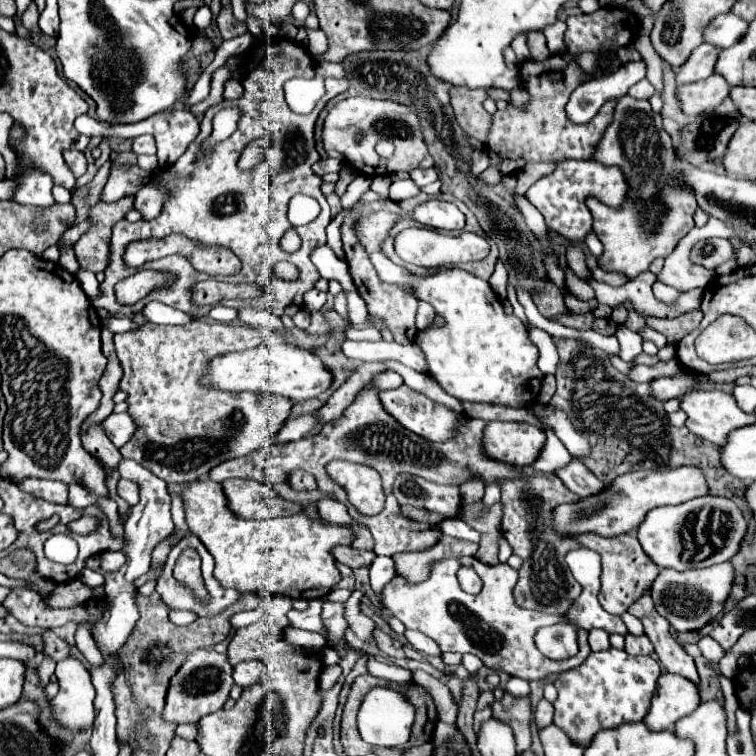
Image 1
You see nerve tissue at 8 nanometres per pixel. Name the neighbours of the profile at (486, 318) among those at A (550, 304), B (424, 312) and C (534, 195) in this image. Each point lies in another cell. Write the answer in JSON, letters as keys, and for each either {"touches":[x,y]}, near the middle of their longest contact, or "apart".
{"A":"apart","B":{"touches":[430,305]},"C":"apart"}

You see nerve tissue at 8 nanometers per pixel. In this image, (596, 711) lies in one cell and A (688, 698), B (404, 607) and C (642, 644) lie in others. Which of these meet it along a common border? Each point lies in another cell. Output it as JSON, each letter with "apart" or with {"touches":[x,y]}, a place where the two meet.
{"A":{"touches":[653,697]},"B":{"touches":[574,667]},"C":{"touches":[636,654]}}

